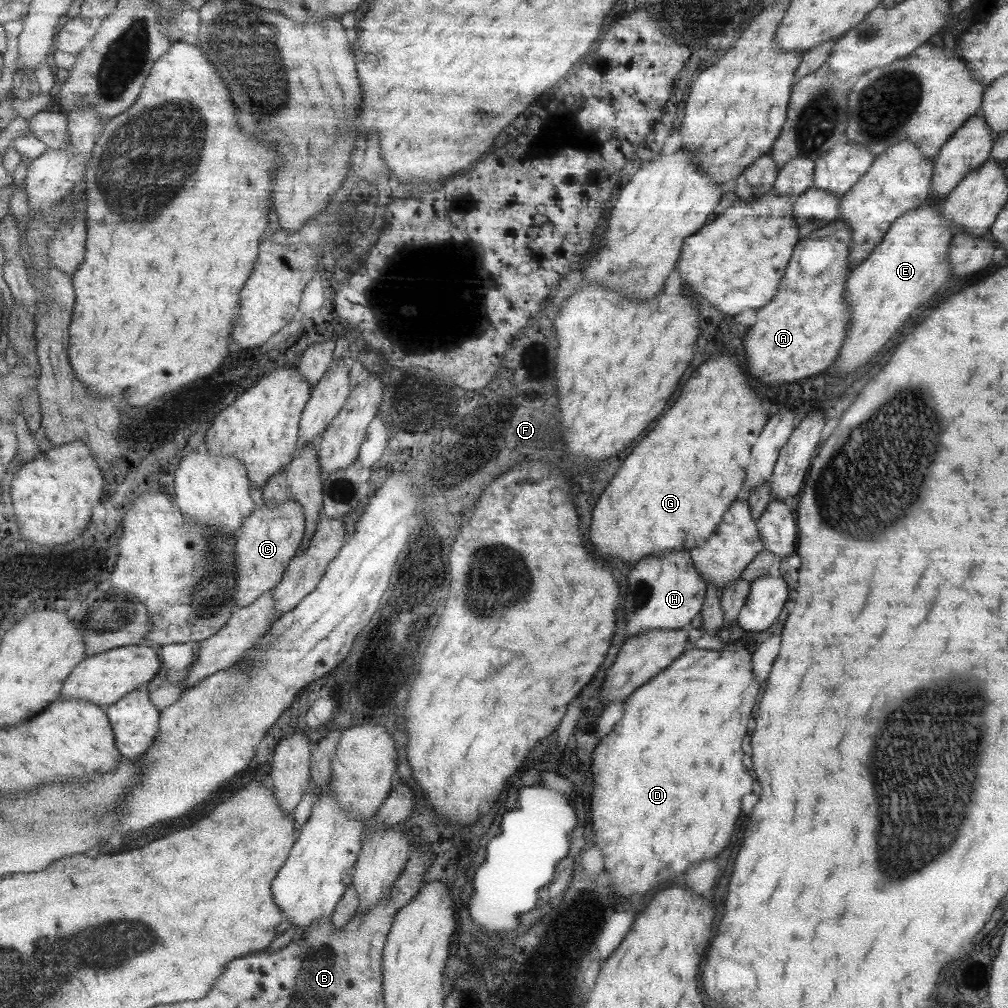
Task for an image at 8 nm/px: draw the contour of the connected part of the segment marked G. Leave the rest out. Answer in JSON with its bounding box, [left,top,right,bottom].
[591,352,767,566]

